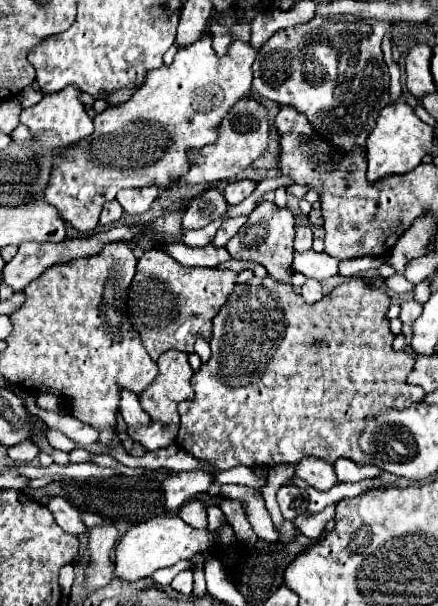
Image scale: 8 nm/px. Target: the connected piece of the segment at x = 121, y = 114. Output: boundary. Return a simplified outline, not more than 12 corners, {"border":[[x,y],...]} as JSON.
{"border":[[211,38],[147,74],[55,160],[79,232],[123,188],[167,186],[251,90],[257,50]]}

